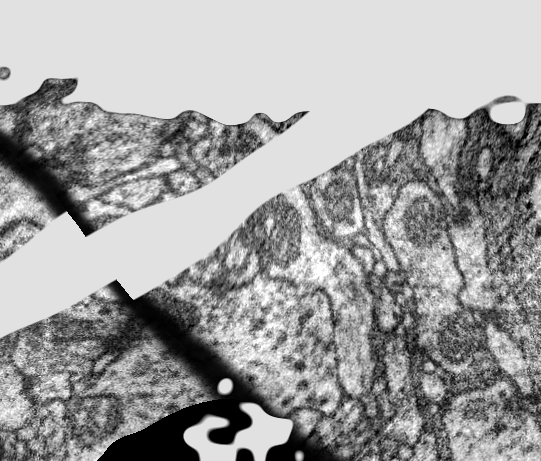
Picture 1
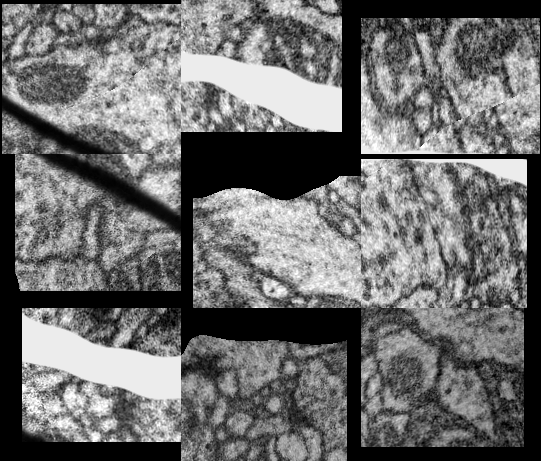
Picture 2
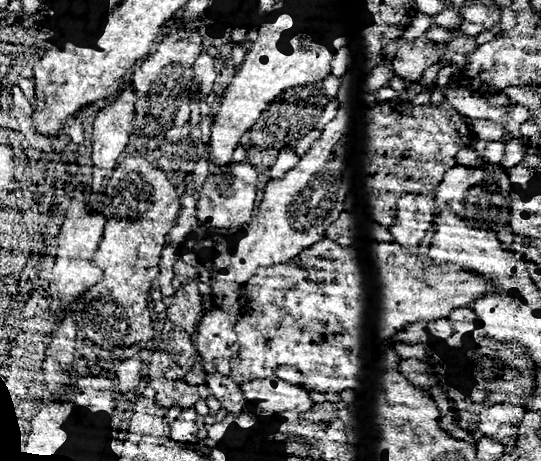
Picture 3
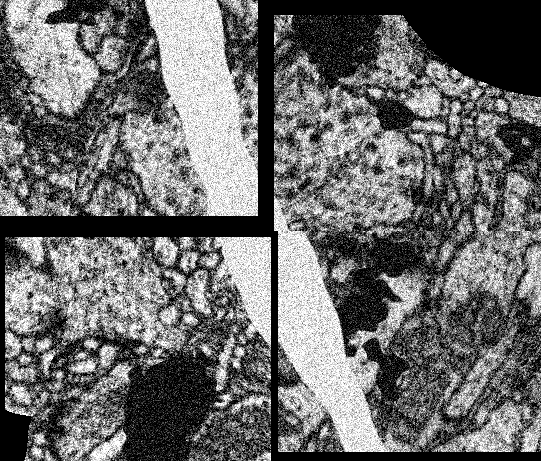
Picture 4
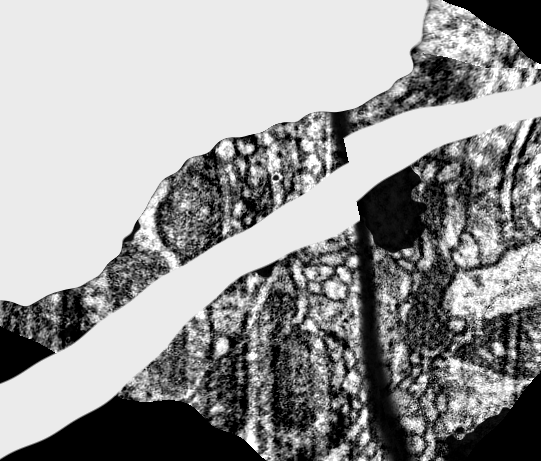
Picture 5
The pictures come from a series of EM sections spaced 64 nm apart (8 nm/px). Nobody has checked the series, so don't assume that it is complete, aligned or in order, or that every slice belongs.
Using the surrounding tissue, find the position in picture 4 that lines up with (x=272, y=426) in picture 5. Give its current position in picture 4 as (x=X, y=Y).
(x=103, y=436)

